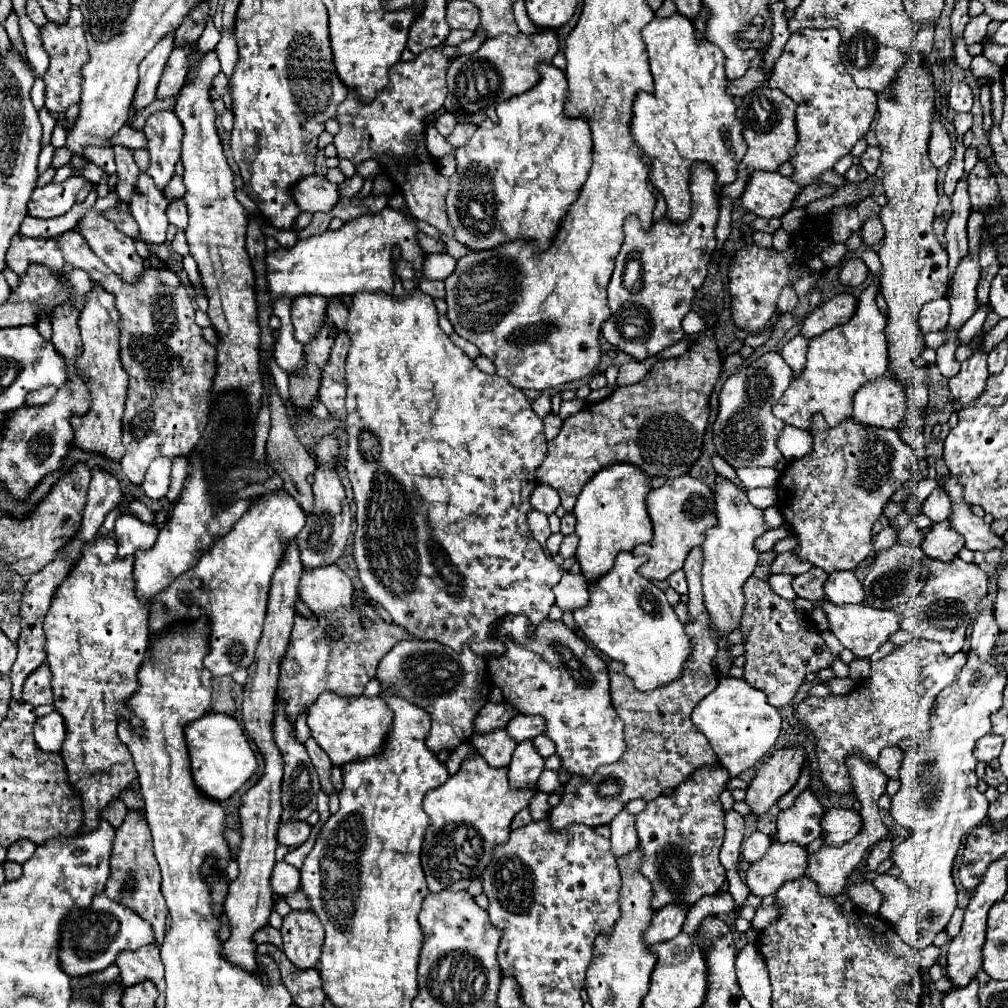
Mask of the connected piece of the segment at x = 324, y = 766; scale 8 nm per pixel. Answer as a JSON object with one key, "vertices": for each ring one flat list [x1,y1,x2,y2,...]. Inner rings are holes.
{"vertices":[[310,737,310,741,306,743,306,749,308,749,308,755,310,755,310,761,320,777,320,785,322,785,322,791,326,795,332,795,334,793,334,787,330,783,330,771,332,771,332,765,330,765,330,759,326,757,326,753,322,753,322,749,318,749,318,743,314,743,314,739]]}

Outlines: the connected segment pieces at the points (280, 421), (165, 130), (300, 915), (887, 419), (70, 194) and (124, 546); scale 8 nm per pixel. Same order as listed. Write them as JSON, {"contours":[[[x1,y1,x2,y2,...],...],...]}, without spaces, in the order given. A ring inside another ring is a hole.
{"contours":[[[270,379,268,401,270,401,272,423,270,423,270,435,268,435,268,441,266,441,266,455,268,455,268,459,270,459,272,469,282,477,284,489,298,501,298,505,300,505,306,513,310,513,312,503,314,503,314,497,312,497,312,487,310,487,310,483,306,481,306,477,316,469,316,463,314,463,314,459,310,457,308,449,306,449,306,447,298,441,298,437,294,435,294,429,292,429,292,425,290,425,286,407,284,407,284,403,282,403,278,391,274,389,274,381,272,381,272,379]],[[158,111,148,117,144,135,148,139,150,167,146,175,150,175,156,187,162,191,174,175,174,165,180,159,182,145,182,125,178,125,178,117,174,111]],[[292,911,284,917,282,925,284,955,298,969,312,969,320,959,320,949,324,943,324,929,312,911]],[[888,375,864,385,854,395,852,421,862,427,896,429,906,411,906,389]],[[70,177,60,185,48,183,44,187,36,187,28,201,28,215,40,219,52,219,64,215,76,203,76,193,84,185,86,185,84,177]],[[122,511,122,515,116,521,114,527,116,543,118,543,118,557,130,557,136,551,146,551,156,543,158,529,154,525,146,525,128,511]]]}

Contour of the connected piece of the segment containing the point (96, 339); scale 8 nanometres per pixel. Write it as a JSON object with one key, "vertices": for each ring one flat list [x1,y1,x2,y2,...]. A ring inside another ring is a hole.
{"vertices":[[98,283,86,295,84,311,80,313,78,325,82,335,82,357,78,359,78,369,82,379,88,385,92,397,92,409,84,417,72,421,76,431,76,447,90,455,100,455,108,461,120,461,124,457,122,449,122,413,128,389,126,371,120,365,118,357,118,311,114,307,114,295,106,293]]}

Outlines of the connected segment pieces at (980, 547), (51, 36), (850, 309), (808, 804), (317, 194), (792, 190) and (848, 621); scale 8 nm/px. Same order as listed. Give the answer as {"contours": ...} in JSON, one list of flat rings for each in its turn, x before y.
{"contours":[[[948,477,944,491,952,501,952,517,950,525,964,537,966,547,970,551,990,551,990,549,1004,549,1004,539,992,531,980,517,970,511,970,505,962,499,962,487,958,485,956,477]],[[72,7,70,19,68,19,66,25,46,23,44,27,40,27,40,39,42,39,42,45,44,45,46,53,50,55,50,67,44,75,46,107,52,113,64,113,70,105,80,101,82,65,88,61,88,45,86,45,86,39,84,39,84,21,82,21,80,9]],[[842,293,832,297,830,301,826,301,824,305,820,305,818,309,814,309,802,323,802,335,806,335,808,339,820,335,822,331,828,331,836,325,842,325,846,321,850,321,850,317,856,311,856,297,850,293]],[[804,789,794,805,778,815,778,839,794,841,802,847,812,843,822,835,820,821,824,817,824,809,820,801,814,797,810,789]],[[310,175,292,187,296,203,302,211,330,213,340,201,338,185,330,183,322,175]],[[758,171,748,181,740,199,742,205,758,217,782,217,794,207,794,199,800,191,802,185,796,185,796,181,780,175,778,171]],[[820,601,824,607,832,633,840,639,840,643,850,649,858,659,868,659,882,643,888,641,892,633,900,629,900,623,904,615,896,613,894,609,874,609,870,605,846,605,846,607,834,607,830,601]]]}

